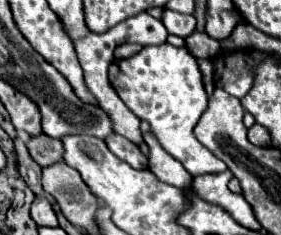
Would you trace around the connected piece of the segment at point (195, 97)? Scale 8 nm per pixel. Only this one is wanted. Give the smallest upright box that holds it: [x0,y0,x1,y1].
[115,43,227,177]

